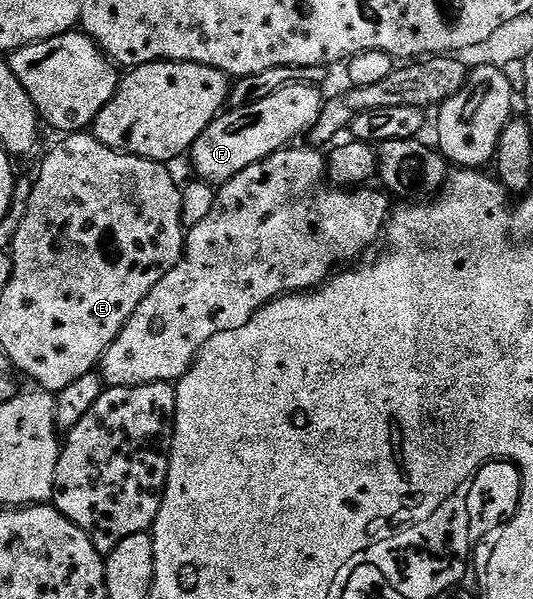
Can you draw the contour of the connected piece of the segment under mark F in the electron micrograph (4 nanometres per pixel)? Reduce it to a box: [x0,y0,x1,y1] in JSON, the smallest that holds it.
[192,82,324,186]

